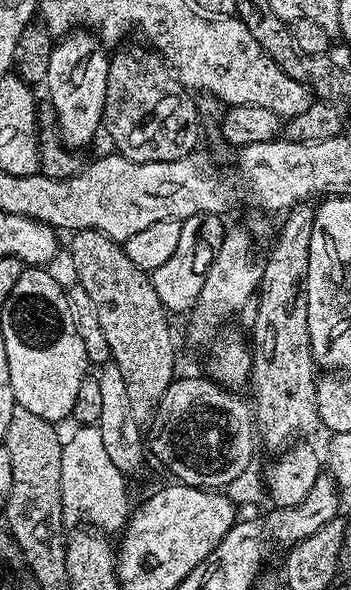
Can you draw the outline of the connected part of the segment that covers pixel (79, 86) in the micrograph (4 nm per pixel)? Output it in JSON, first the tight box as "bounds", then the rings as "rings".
{"bounds":[44,33,109,149],"rings":[[[70,33],[54,46],[51,53],[51,61],[48,62],[48,70],[44,81],[44,90],[49,90],[47,99],[54,103],[53,115],[58,129],[61,131],[61,139],[67,147],[82,149],[93,138],[97,131],[102,130],[105,117],[105,98],[107,97],[107,69],[109,68],[109,55],[101,52],[99,40],[92,33]]]}

